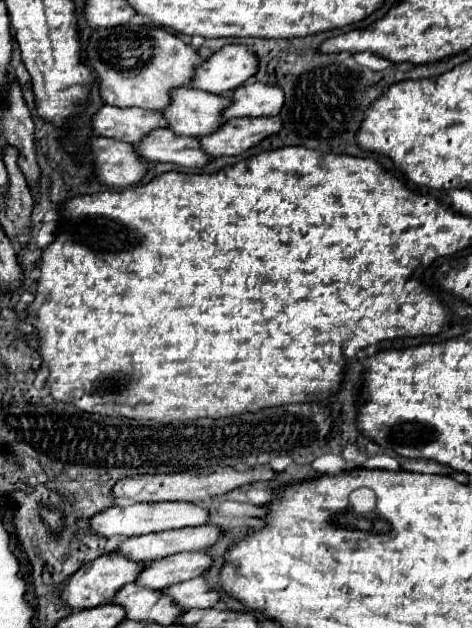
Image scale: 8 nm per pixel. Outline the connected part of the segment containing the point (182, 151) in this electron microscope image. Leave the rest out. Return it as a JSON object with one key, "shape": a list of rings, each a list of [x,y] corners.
{"shape":[[[155,129],[135,147],[141,157],[155,163],[167,161],[185,167],[205,167],[211,161],[211,155],[199,147],[199,139],[175,135],[171,129]]]}

